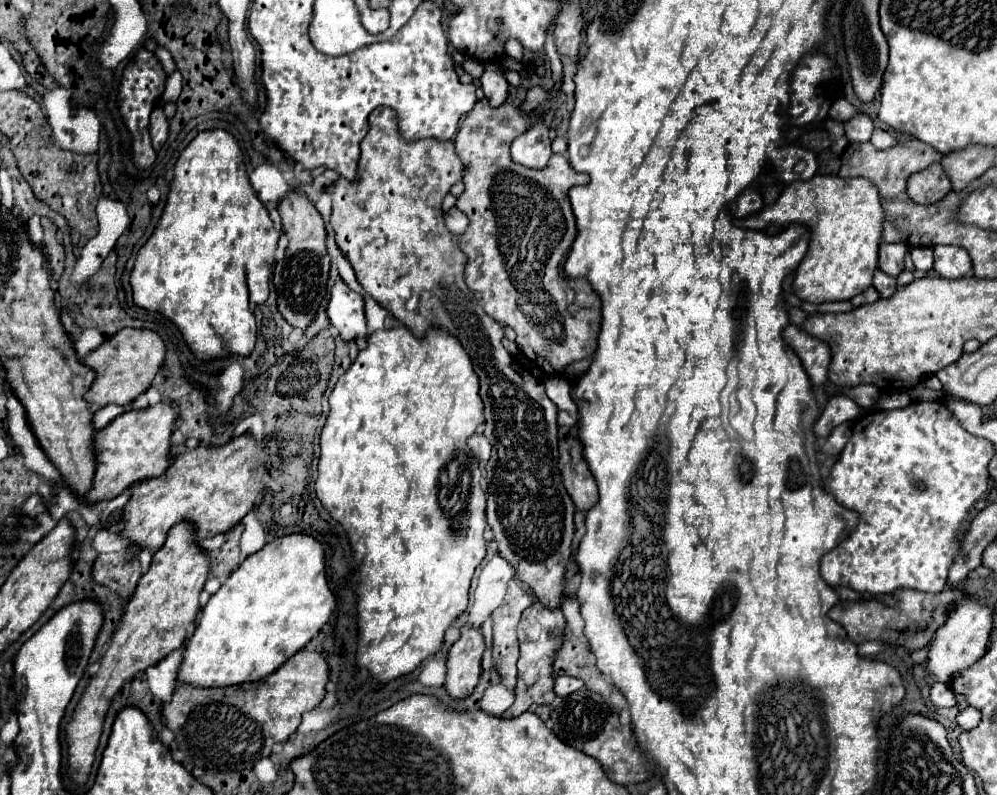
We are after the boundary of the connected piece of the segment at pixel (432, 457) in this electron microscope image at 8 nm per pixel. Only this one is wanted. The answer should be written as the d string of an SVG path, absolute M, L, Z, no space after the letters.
M409 327L383 329L369 337L365 349L361 349L351 363L351 367L339 377L331 395L329 395L329 417L321 431L321 459L319 459L319 477L315 491L319 501L337 519L351 541L353 557L357 561L359 573L353 581L357 583L357 609L359 609L359 643L357 643L357 665L367 667L369 673L377 679L379 685L411 673L423 659L431 657L443 643L445 629L467 609L467 593L475 567L485 557L485 503L487 495L481 489L481 471L479 459L467 445L467 439L477 431L485 421L483 401L479 397L479 377L473 369L469 353L463 349L457 337L453 337L443 327L431 327L423 337L415 337Z

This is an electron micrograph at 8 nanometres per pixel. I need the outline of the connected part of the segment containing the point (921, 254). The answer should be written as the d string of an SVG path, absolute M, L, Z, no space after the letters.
M913 249L911 259L915 263L915 269L919 269L919 271L933 269L933 249Z

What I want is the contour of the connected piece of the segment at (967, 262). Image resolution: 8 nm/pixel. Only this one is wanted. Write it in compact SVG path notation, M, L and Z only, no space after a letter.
M937 245L935 247L935 271L949 279L965 277L971 271L971 257L963 247Z

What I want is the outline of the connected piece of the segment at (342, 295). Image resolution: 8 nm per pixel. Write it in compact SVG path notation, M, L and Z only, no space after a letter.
M337 279L331 289L327 317L345 341L363 337L367 333L363 315L363 297L355 293L343 279Z

